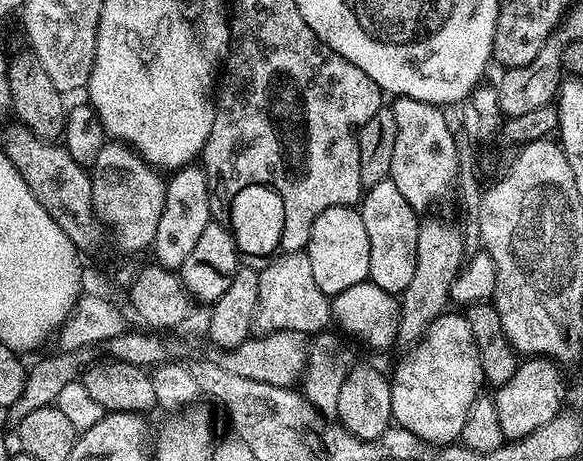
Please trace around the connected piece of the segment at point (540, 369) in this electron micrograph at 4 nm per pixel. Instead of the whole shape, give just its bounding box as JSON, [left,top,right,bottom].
[492,357,562,442]

